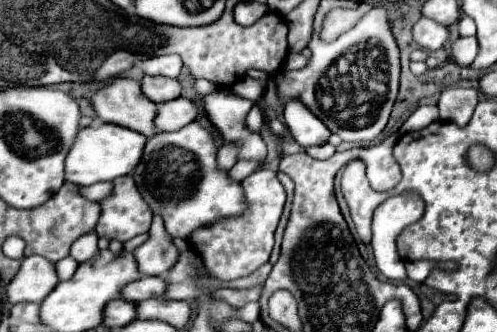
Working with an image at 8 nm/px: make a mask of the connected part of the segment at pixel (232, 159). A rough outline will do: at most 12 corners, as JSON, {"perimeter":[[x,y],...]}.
{"perimeter":[[223,144],[217,160],[223,170],[237,162],[237,146]]}

